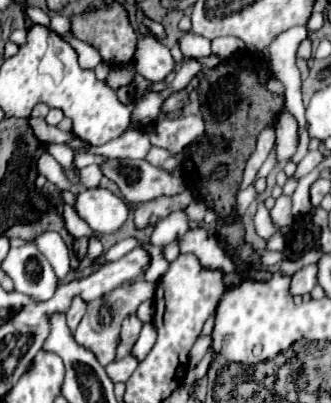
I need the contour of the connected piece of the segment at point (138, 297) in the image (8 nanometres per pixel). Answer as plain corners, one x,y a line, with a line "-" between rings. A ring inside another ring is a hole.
137,279
129,285
117,287
113,291
109,291
107,295
95,299
89,303
85,317
81,319
77,331
75,331
75,341
87,349
91,349
95,353
95,357
99,359
101,365
109,365
115,359
115,347
119,341
119,331
121,331
121,321
125,317
131,317
137,313
137,307
143,301
149,301
155,295
155,281
145,281
145,279

